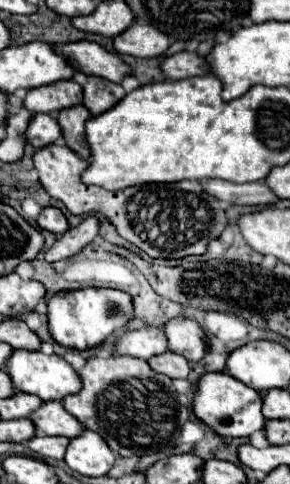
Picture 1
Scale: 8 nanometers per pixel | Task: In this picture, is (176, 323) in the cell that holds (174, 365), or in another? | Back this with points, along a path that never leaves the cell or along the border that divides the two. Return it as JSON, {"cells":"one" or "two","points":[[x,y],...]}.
{"cells":"two","points":[[169,351],[181,355],[182,357],[185,357],[191,364]]}

